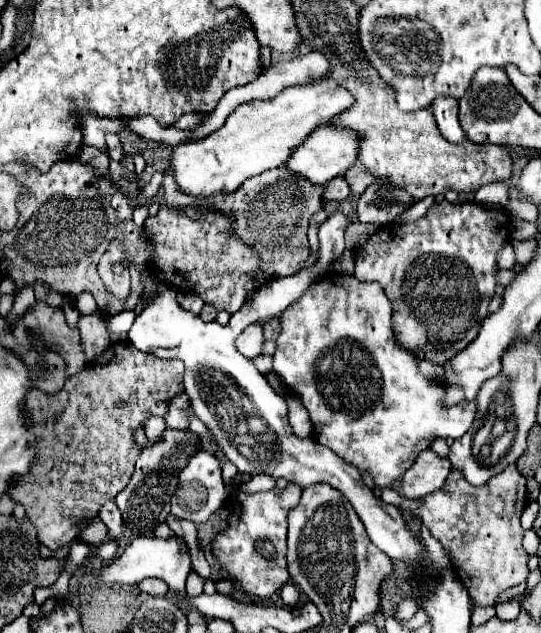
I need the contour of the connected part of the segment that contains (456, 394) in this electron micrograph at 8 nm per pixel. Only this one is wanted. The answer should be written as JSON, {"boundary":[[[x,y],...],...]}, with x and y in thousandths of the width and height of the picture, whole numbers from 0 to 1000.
{"boundary":[[[835,608],[824,615],[821,638],[824,641],[847,638],[858,632],[856,618],[843,608]]]}

